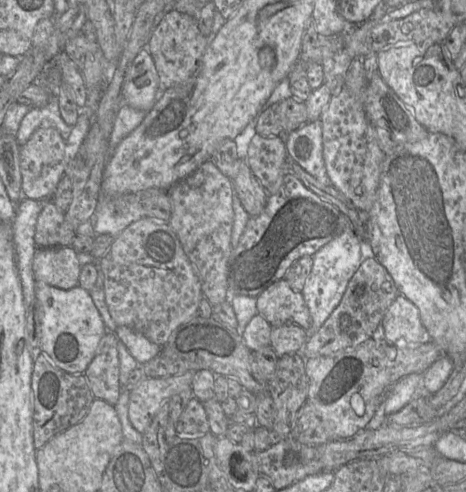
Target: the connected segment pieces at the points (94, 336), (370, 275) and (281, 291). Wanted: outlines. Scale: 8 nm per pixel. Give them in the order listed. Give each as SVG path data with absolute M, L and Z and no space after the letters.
M36 280L35 296L35 319L39 325L41 352L63 371L84 374L95 356L101 338L110 331L107 330L90 292L80 285L60 289Z
M365 256L349 280L339 305L319 330L307 338L300 353L305 359L332 356L377 336L386 311L399 294L385 267L374 256Z
M284 280L268 286L256 297L257 314L261 315L271 327L296 324L308 330L311 316L301 292L293 291Z

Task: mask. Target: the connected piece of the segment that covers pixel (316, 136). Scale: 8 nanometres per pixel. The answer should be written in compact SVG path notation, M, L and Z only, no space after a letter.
M320 120L310 121L284 135L288 159L324 185L331 185L323 159L322 126Z

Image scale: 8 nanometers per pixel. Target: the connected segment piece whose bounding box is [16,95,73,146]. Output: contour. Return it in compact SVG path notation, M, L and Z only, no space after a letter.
M51 95L46 106L33 108L24 116L16 135L18 144L24 145L38 128L47 127L55 128L65 142L72 132L73 127L66 124L60 114L58 95Z

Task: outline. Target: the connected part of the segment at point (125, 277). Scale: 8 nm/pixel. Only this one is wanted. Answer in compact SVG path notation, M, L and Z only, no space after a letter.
M143 217L136 222L131 223L127 226L117 237L115 237L114 242L108 251L108 253L102 257L98 262L98 267L104 276L104 292L105 300L110 312L111 317L115 321L116 325L128 326L143 335L145 335L149 340L162 346L170 337L171 333L181 324L189 321L198 313L199 303L203 297L200 282L195 273L194 267L190 263L188 257L186 256L182 245L173 232L169 225L169 222L156 221L148 217Z

